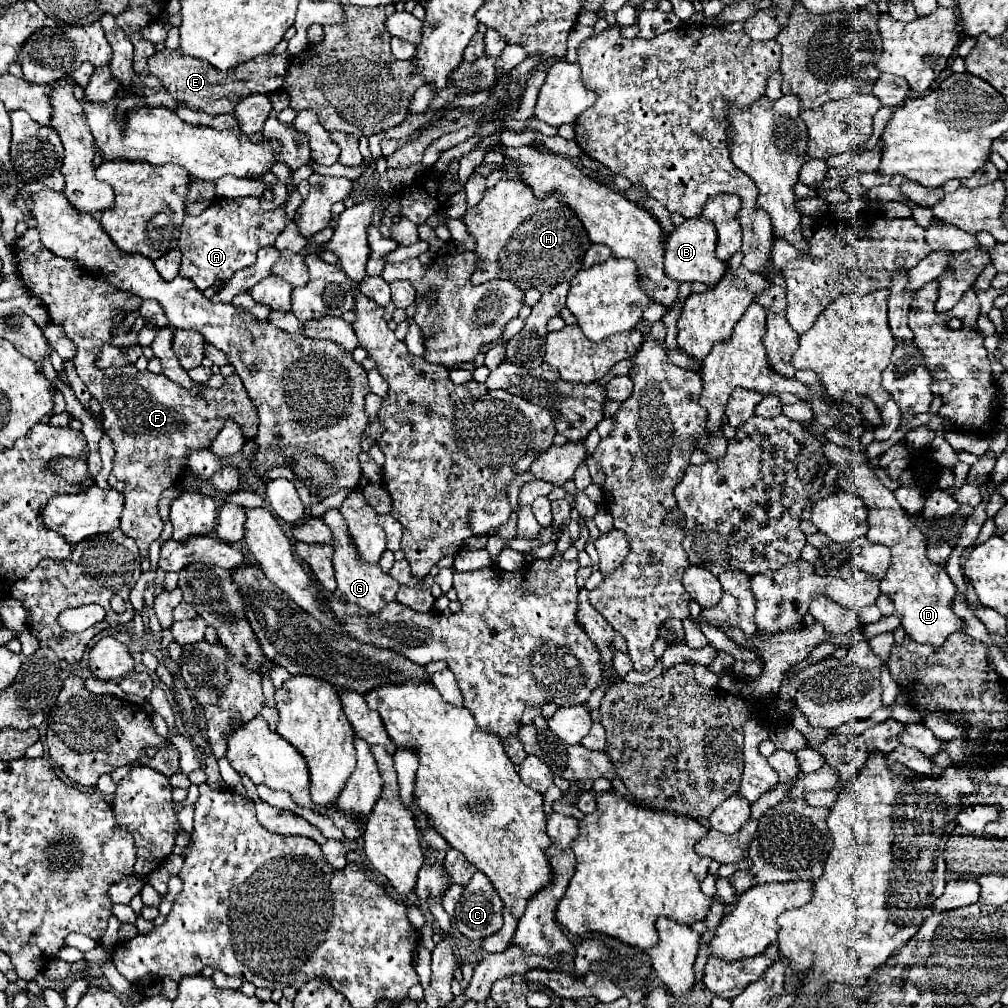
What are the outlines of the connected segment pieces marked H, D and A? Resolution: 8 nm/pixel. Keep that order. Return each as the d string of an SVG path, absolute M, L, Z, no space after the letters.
M504 179L498 181L494 187L486 189L482 201L476 207L468 209L462 215L462 221L468 233L476 239L474 253L478 255L478 267L472 273L474 285L486 283L490 279L506 279L518 285L520 289L534 287L540 293L546 293L554 289L558 283L570 281L582 269L582 259L590 249L590 239L578 217L554 197L536 199L532 189L520 179Z
M856 425L850 435L856 441L856 447L840 447L834 443L824 443L822 451L830 465L838 467L836 483L838 487L856 493L868 505L868 539L872 543L880 543L890 547L892 559L886 573L886 579L880 581L880 591L892 597L896 613L902 615L902 627L916 643L928 643L932 647L940 647L950 633L962 631L962 619L952 611L950 603L956 593L956 585L950 581L948 573L934 561L926 557L924 533L918 525L908 517L902 505L896 501L894 493L888 491L880 479L870 469L870 461L866 457L866 449L860 445L860 437L864 433L862 425Z
M254 196L217 198L204 213L184 217L178 239L182 251L180 275L190 279L200 291L210 289L216 281L228 281L236 271L256 261L258 249L274 245L276 237L284 231L284 223L284 207L265 212Z

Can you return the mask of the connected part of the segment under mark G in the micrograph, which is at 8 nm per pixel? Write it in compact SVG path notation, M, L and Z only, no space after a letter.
M328 509L322 515L322 521L330 527L332 535L334 535L334 573L336 573L336 583L338 589L332 593L330 597L330 607L334 611L336 617L344 617L344 615L366 615L366 613L376 613L380 609L384 609L390 601L396 599L396 593L400 589L400 583L396 579L392 579L386 571L382 571L382 567L378 563L362 563L358 559L358 553L354 551L354 543L350 543L350 531L346 527L346 521L342 519L338 509Z

